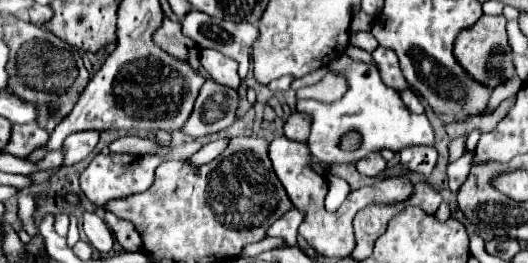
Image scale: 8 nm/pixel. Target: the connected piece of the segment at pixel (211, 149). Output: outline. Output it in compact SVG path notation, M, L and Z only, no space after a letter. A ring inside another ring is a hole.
M221 138L221 140L215 140L215 142L209 142L209 144L205 144L197 154L193 154L193 158L191 158L191 162L195 164L195 166L201 166L201 164L207 164L207 162L211 162L213 158L217 158L225 148L227 148L227 144L229 144L229 138Z

